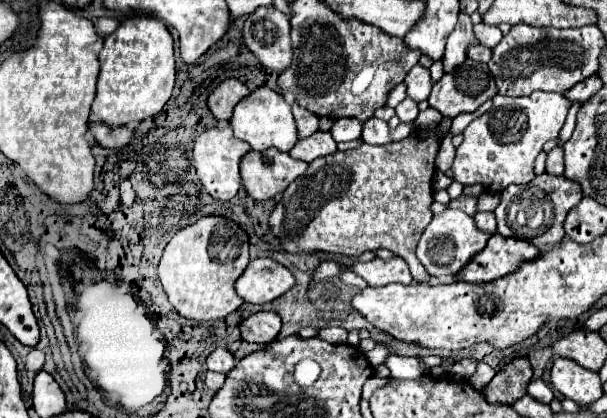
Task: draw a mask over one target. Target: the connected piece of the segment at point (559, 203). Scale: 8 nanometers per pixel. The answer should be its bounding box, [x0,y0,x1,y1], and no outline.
[494,173,584,249]

